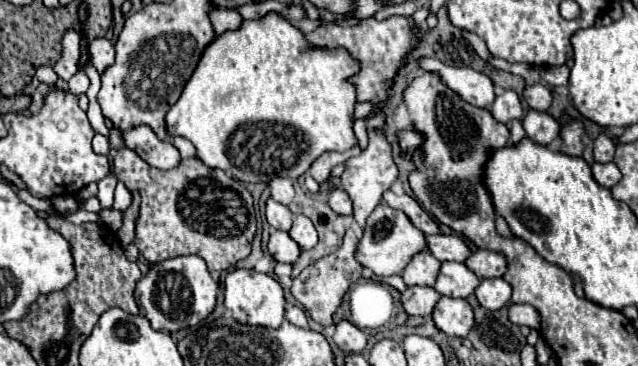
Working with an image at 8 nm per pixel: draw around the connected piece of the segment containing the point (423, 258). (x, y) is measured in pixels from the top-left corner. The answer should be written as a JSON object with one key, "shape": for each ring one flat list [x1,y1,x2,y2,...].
{"shape":[[421,251,403,269,403,281,409,287,413,287,413,285,433,287,435,285,435,277,439,275,439,269,441,269,441,261,435,259,429,251]]}

